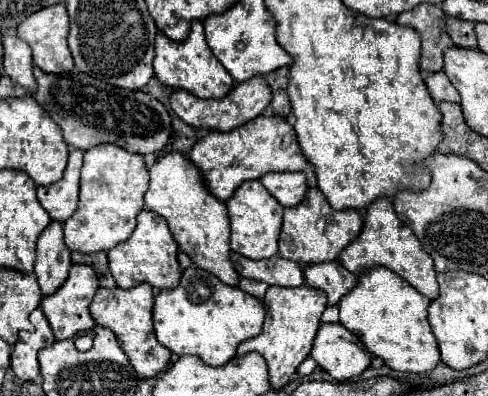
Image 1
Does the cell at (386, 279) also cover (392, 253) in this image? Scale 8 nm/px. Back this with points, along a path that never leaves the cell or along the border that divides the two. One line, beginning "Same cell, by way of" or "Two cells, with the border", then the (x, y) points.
Two cells, with the border (357, 275), (372, 266), (385, 266), (398, 274), (398, 276), (404, 278), (406, 282), (410, 283), (410, 286), (416, 288), (423, 295)

